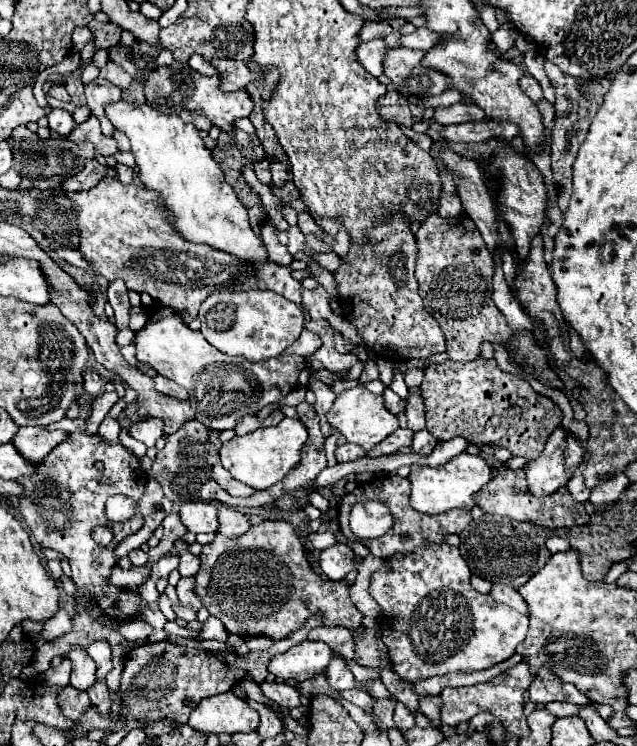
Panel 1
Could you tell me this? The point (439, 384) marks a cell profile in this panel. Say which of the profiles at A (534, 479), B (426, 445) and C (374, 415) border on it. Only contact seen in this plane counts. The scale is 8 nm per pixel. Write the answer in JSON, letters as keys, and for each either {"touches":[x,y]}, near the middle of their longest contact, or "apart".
{"A":{"touches":[545,444]},"B":{"touches":[432,434]},"C":"apart"}

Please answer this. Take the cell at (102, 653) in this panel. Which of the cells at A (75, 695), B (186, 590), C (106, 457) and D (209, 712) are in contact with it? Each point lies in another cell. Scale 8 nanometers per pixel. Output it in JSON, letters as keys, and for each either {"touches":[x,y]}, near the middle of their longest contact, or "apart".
{"A":"apart","B":"apart","C":{"touches":[98,640]},"D":"apart"}

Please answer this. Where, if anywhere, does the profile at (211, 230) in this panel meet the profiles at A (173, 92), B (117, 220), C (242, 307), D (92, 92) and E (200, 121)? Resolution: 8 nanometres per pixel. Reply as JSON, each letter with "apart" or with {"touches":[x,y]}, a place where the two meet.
{"A":{"touches":[161,110]},"B":{"touches":[192,241]},"C":"apart","D":{"touches":[107,115]},"E":{"touches":[190,122]}}

